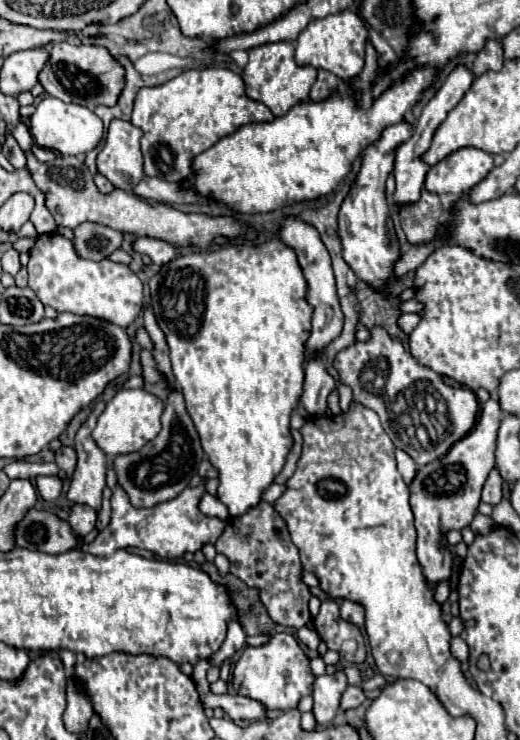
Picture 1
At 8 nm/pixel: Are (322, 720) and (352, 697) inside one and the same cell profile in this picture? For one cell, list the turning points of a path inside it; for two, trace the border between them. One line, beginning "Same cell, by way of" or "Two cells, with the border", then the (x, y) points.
Two cells, with the border (340, 711), (340, 699), (343, 695), (343, 692), (345, 692), (345, 690), (348, 688), (348, 685)

